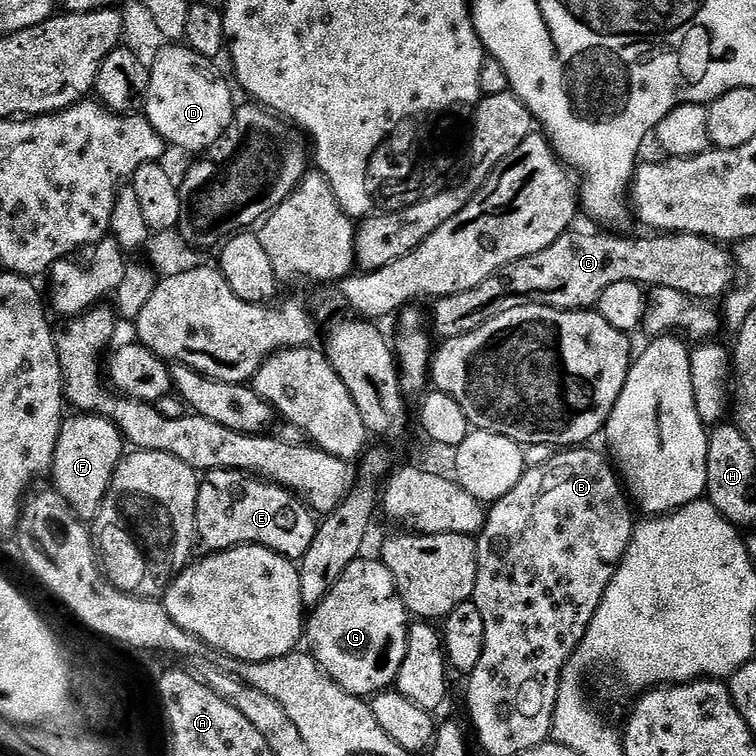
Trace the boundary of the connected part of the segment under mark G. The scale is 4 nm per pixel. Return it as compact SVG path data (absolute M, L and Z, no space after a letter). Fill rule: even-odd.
M361 558L350 562L350 566L346 566L346 570L342 574L342 578L338 578L338 582L326 594L326 598L322 598L322 602L311 609L310 615L306 620L306 644L310 649L310 654L320 663L320 670L330 677L334 682L338 682L338 686L342 686L342 690L346 690L350 694L361 698L371 698L377 692L383 692L391 689L396 683L396 675L398 670L402 670L402 658L406 658L406 646L408 645L408 629L410 627L410 613L408 607L402 602L402 598L396 589L394 578L390 574L390 570L385 566L383 560L373 558Z

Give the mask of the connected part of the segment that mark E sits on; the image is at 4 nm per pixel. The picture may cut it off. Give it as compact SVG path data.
M225 468L203 473L196 507L196 538L201 553L225 552L240 544L261 544L287 560L299 562L310 550L317 527L312 509L282 486Z

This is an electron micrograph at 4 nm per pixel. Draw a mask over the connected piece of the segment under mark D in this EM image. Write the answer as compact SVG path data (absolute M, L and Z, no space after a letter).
M180 42L169 43L157 54L152 68L148 69L150 82L142 114L150 126L158 130L165 145L181 147L189 154L204 154L207 148L219 142L223 132L231 129L234 115L233 85L229 77L224 77L216 66L213 61Z

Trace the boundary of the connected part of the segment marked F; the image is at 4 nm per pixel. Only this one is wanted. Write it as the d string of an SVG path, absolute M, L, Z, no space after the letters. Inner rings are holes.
M72 414L65 419L58 434L58 446L54 450L52 467L50 469L51 483L56 492L68 503L68 508L79 520L85 522L95 521L98 510L108 493L110 482L114 478L116 468L126 455L126 441L122 433L110 422L101 416L87 414Z

